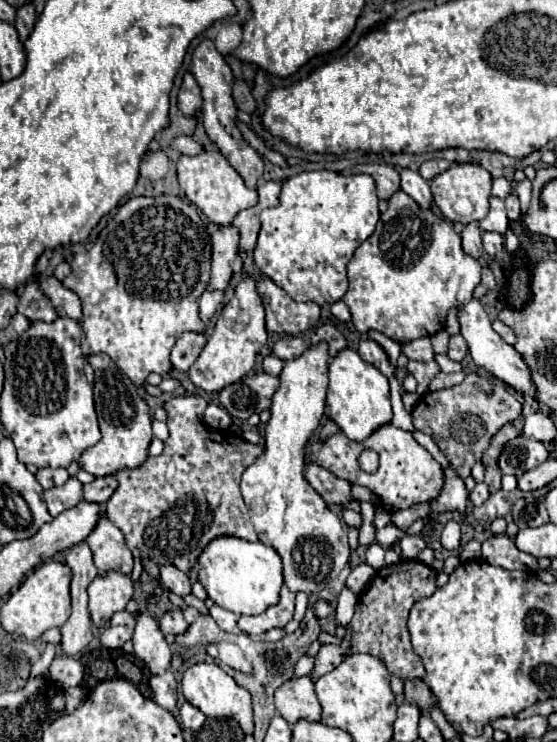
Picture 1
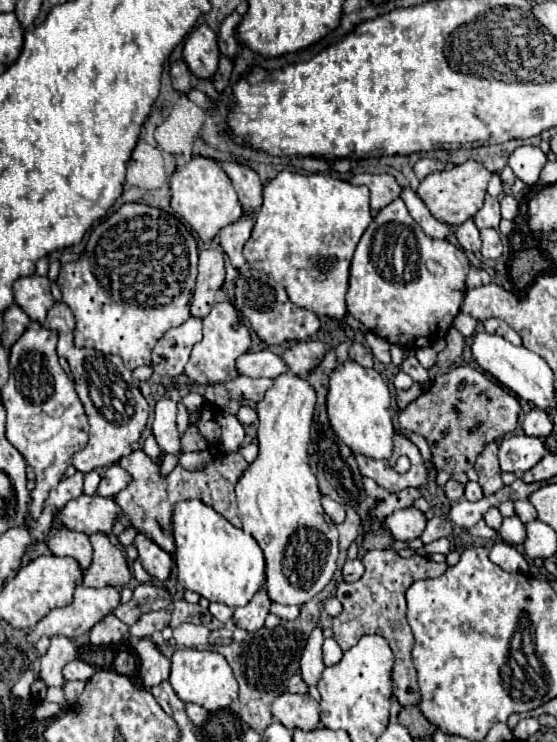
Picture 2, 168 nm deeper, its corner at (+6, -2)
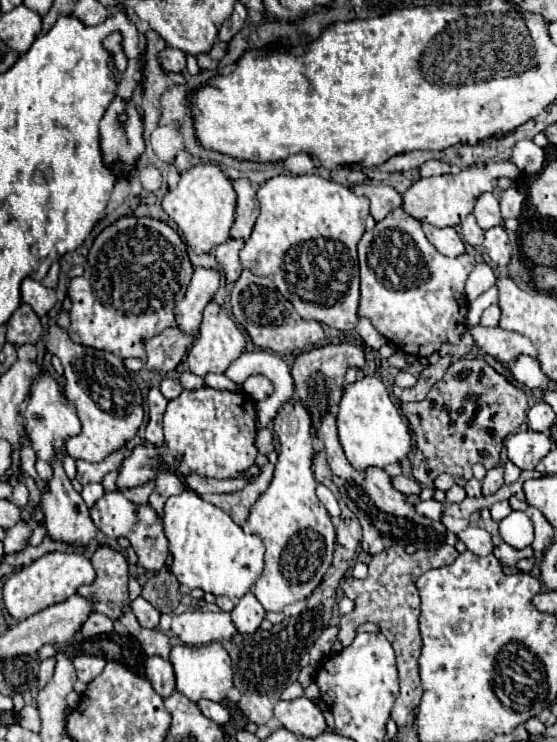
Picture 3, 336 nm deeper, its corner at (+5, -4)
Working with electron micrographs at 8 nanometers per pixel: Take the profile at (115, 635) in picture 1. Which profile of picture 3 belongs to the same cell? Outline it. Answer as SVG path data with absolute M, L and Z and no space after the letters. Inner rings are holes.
M93 613L81 627L81 633L87 639L99 637L99 635L109 635L111 631L113 631L113 619L109 619L107 615L101 615L101 613Z

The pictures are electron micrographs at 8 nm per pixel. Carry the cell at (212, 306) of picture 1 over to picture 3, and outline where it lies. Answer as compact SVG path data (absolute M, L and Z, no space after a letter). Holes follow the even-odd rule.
M179 327L165 329L161 335L147 341L149 359L145 367L159 375L175 371L183 363L183 357L189 353L195 341L197 341L197 333L191 333L191 337L187 337L187 333L183 333Z

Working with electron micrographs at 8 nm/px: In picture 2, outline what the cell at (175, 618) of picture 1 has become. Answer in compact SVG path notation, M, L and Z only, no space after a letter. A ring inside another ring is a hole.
M150 611L140 615L140 619L130 627L130 637L146 637L154 631L162 631L170 623L170 611Z

